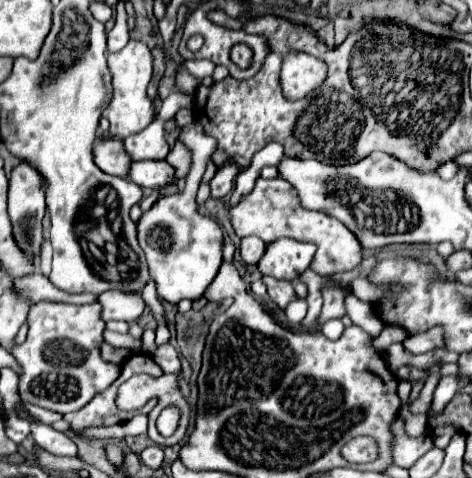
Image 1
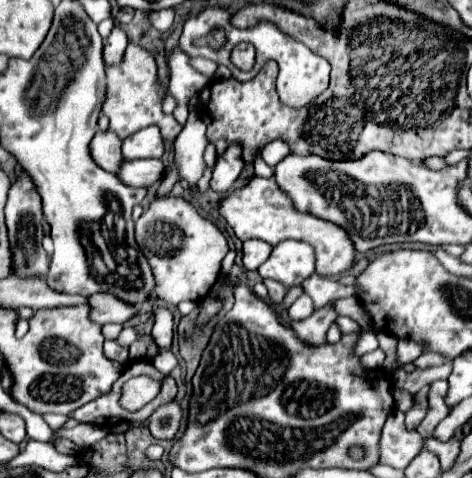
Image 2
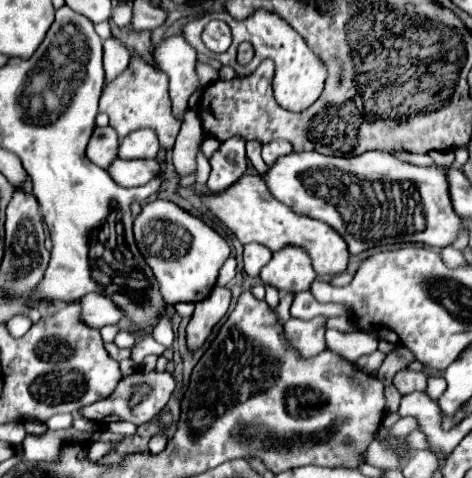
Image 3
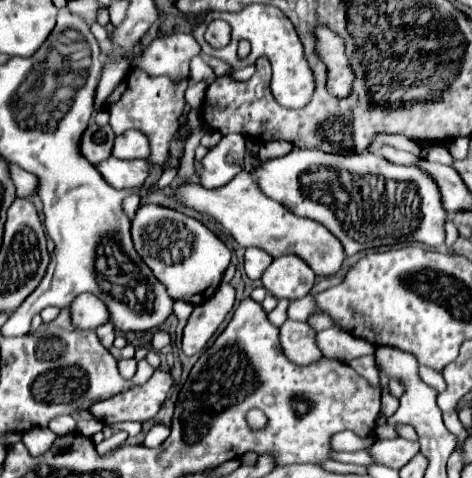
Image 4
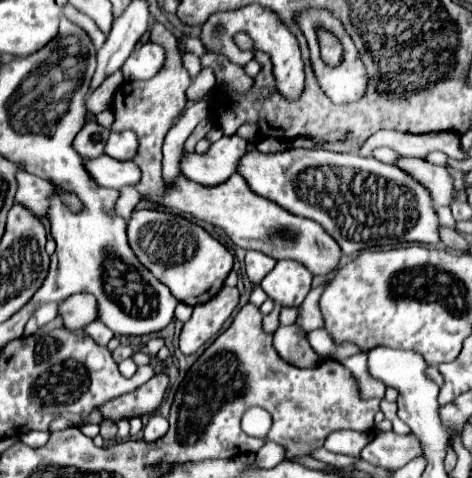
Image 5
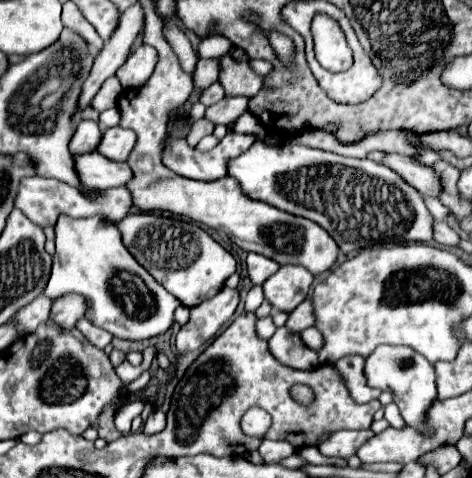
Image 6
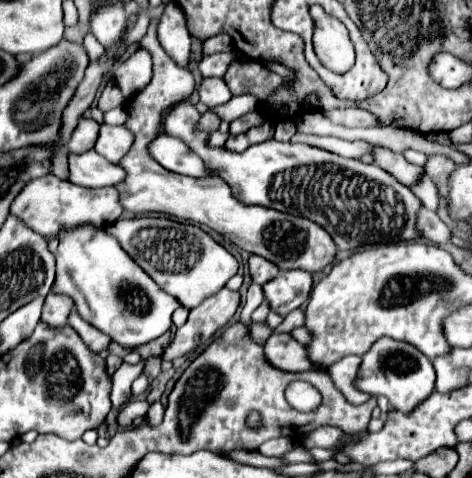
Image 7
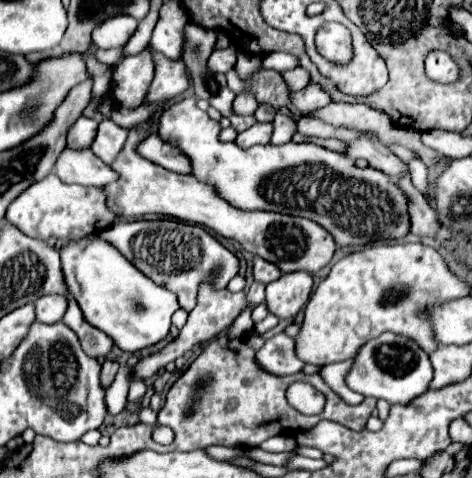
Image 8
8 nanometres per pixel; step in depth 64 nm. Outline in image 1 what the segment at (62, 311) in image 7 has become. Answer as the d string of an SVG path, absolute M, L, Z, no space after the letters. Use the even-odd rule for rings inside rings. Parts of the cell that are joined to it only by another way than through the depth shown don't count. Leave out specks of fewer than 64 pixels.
M108 290L98 296L102 304L102 316L104 320L126 320L134 322L142 316L146 302L138 292L120 292L120 290Z

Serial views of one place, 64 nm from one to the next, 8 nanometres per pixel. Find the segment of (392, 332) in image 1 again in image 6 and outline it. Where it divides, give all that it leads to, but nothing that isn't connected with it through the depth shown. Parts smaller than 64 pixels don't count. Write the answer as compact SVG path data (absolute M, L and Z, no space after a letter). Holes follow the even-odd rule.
M308 328L302 332L302 340L306 346L310 346L312 350L320 350L324 346L324 336L318 332L318 328Z

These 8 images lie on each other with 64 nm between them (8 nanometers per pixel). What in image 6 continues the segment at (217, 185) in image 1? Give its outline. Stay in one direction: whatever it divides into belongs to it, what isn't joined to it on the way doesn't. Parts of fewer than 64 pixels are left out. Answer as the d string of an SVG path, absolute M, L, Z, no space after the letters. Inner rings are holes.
M228 132L210 152L190 148L186 140L174 140L170 148L162 150L162 162L184 178L212 182L224 178L228 174L228 162L246 152L254 140L250 134Z

